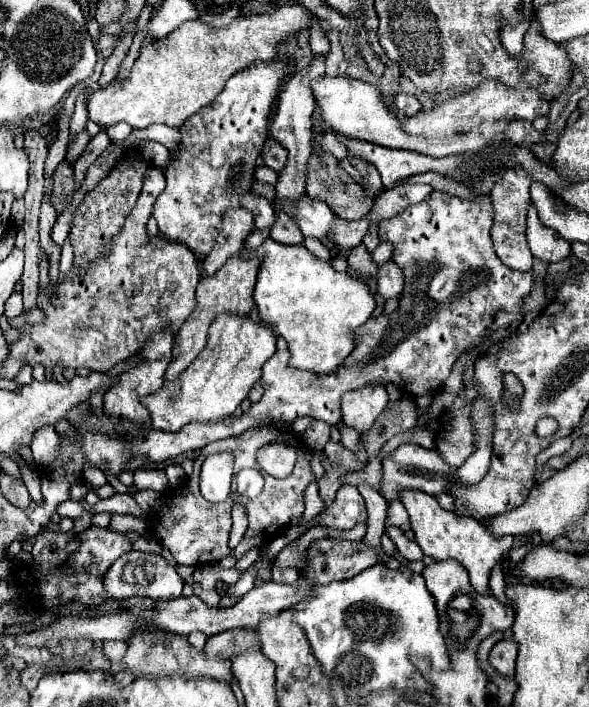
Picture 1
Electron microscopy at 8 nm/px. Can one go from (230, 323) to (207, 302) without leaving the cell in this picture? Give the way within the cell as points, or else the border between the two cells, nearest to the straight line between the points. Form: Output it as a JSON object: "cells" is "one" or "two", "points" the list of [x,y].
{"cells":"two","points":[[174,380],[184,370],[187,370],[188,366],[204,350],[208,341],[210,326],[220,314],[232,313],[248,317]]}

